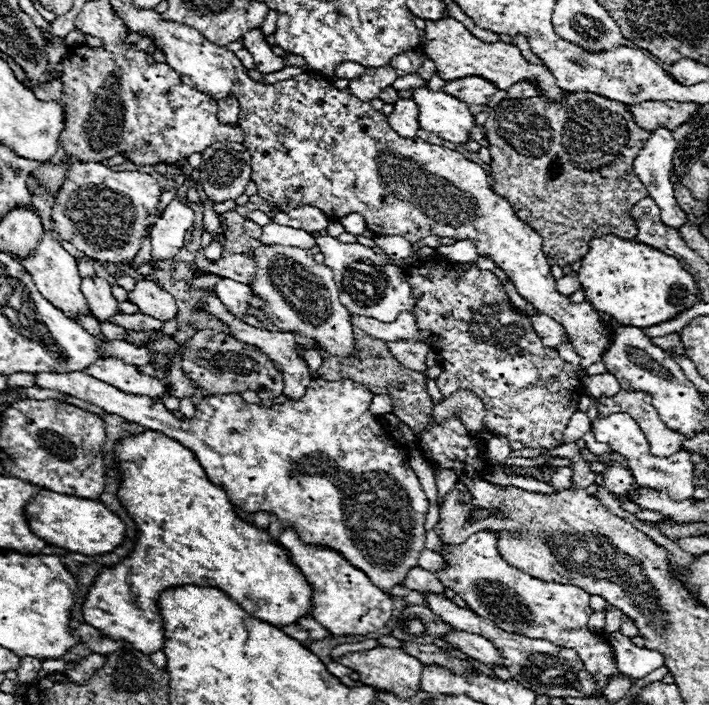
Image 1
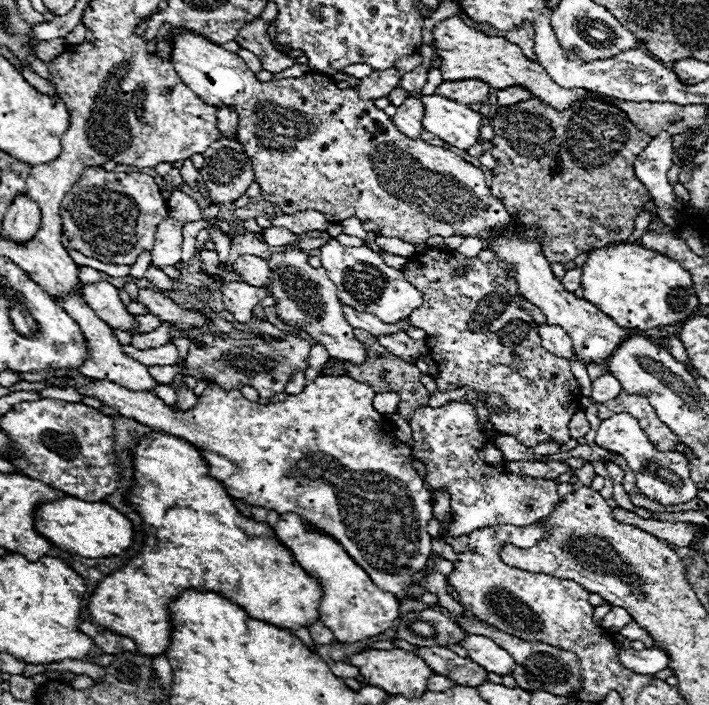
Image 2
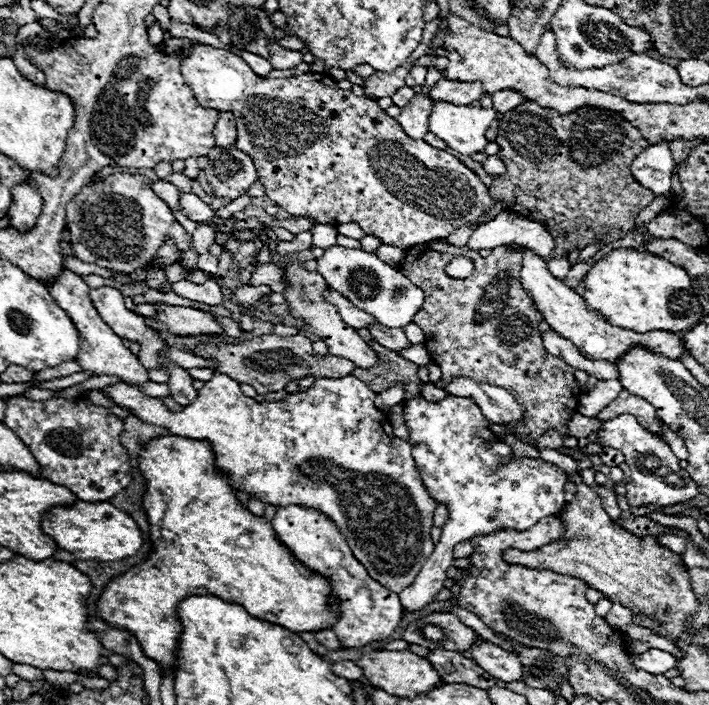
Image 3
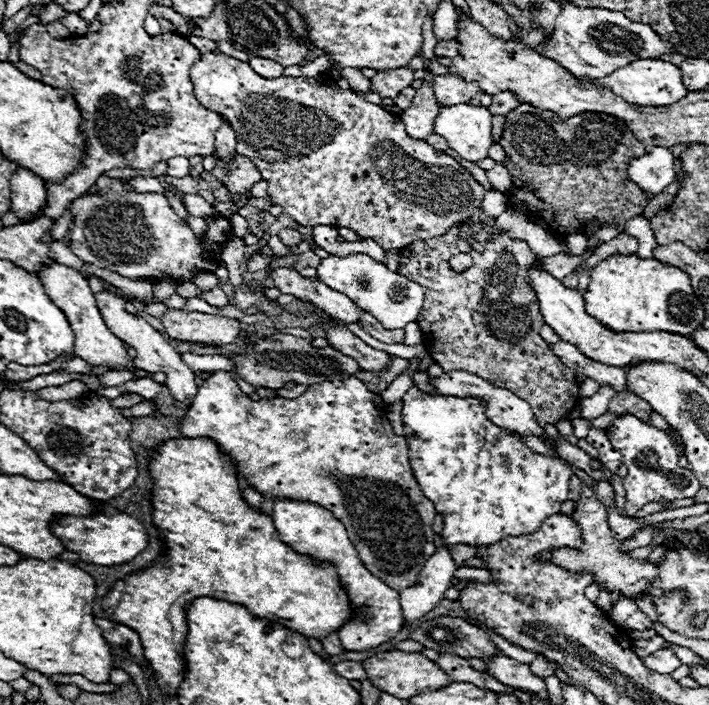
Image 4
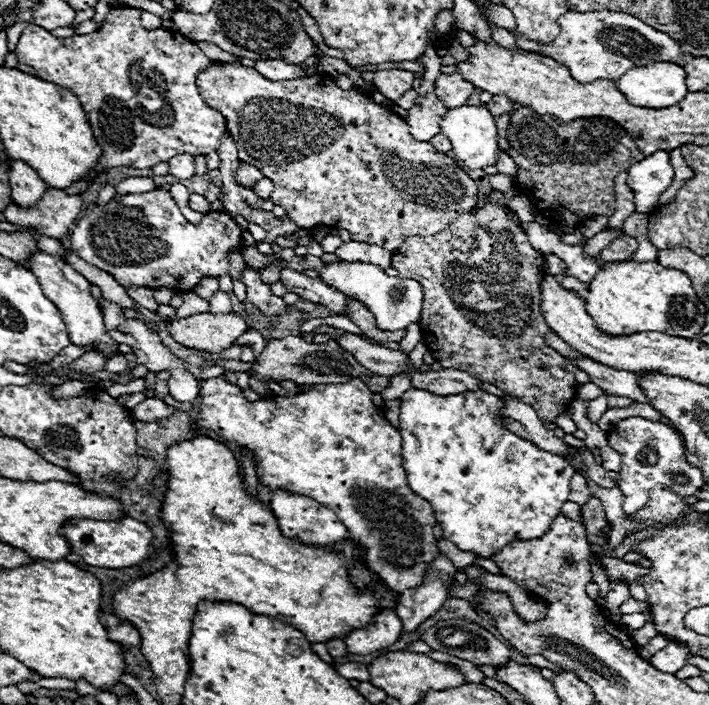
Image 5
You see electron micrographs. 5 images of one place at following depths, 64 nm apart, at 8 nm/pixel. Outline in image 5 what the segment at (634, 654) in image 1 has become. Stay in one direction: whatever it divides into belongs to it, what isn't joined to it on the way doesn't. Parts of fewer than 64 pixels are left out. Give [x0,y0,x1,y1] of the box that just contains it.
[648,642,688,674]

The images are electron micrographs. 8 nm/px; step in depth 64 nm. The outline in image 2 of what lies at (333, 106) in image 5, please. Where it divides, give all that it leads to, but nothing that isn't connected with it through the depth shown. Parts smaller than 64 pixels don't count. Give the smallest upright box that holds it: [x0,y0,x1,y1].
[172,32,512,244]

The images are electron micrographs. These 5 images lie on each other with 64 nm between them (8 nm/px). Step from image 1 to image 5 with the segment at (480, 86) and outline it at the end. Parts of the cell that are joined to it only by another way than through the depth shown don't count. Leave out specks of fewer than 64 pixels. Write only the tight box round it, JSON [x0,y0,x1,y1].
[434,72,474,108]

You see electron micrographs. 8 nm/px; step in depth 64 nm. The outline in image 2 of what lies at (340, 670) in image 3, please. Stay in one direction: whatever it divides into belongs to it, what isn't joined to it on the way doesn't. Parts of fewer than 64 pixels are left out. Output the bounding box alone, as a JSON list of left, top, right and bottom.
[330,662,360,678]

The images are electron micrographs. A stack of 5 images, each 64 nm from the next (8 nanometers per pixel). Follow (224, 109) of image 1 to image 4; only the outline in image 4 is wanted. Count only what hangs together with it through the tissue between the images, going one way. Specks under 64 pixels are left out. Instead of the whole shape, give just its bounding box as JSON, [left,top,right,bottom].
[216,120,236,162]

